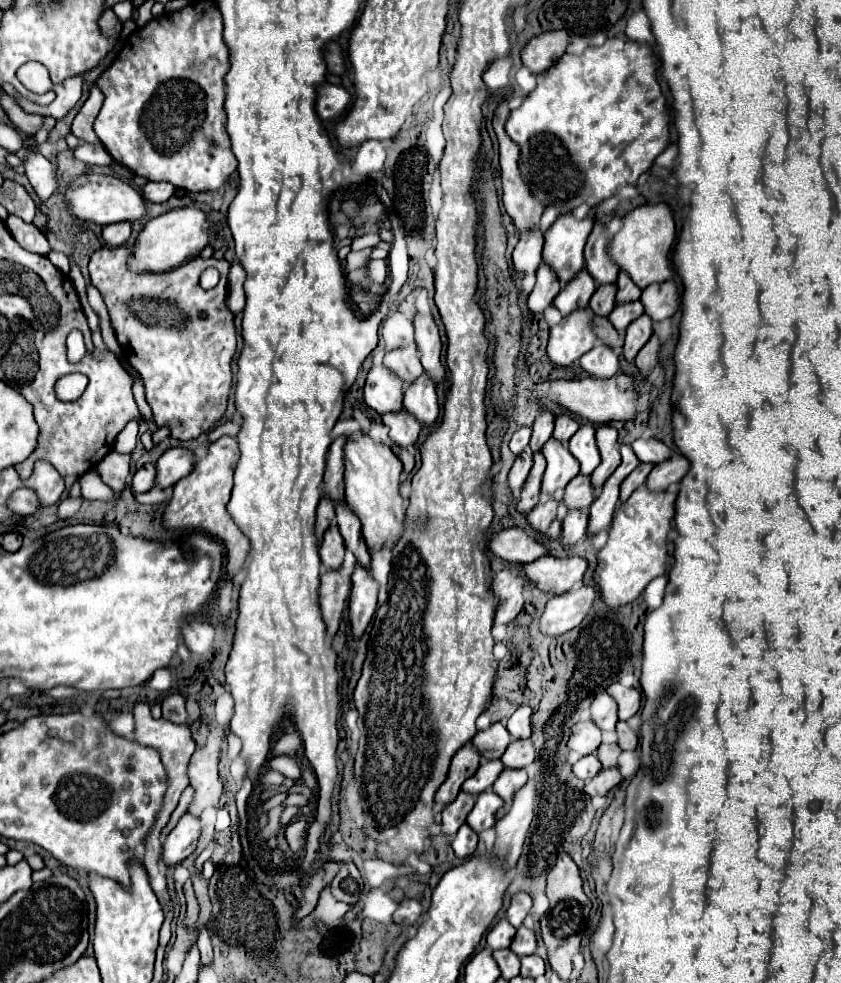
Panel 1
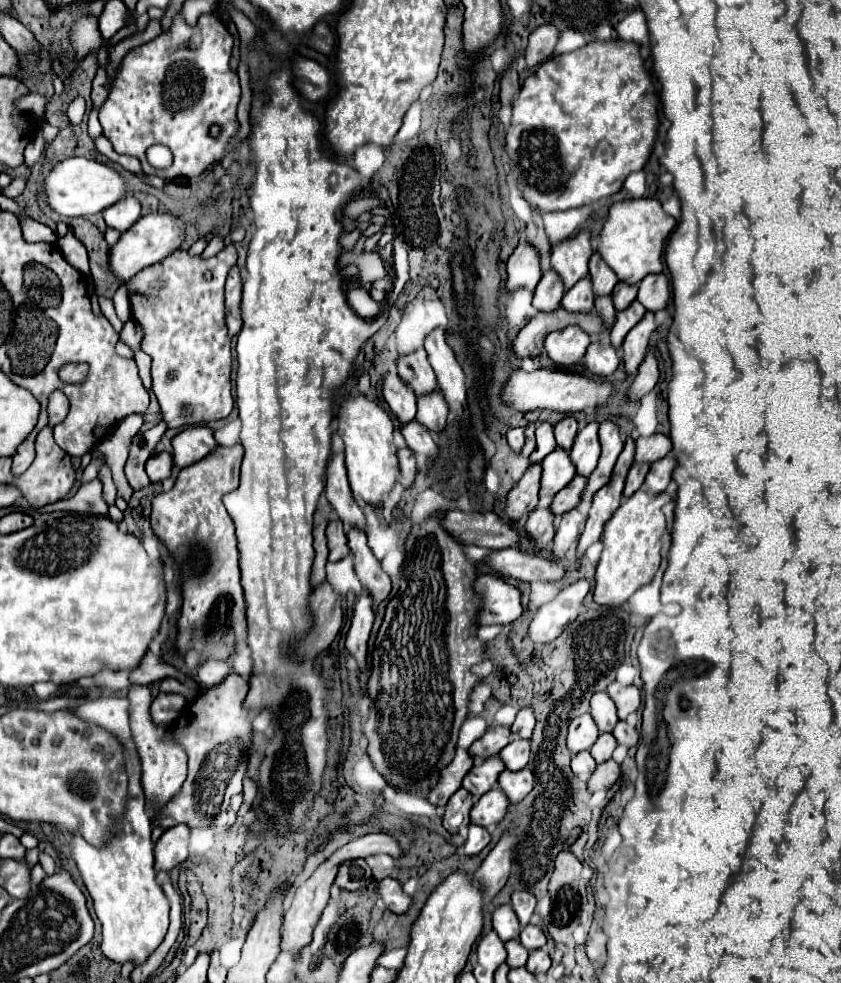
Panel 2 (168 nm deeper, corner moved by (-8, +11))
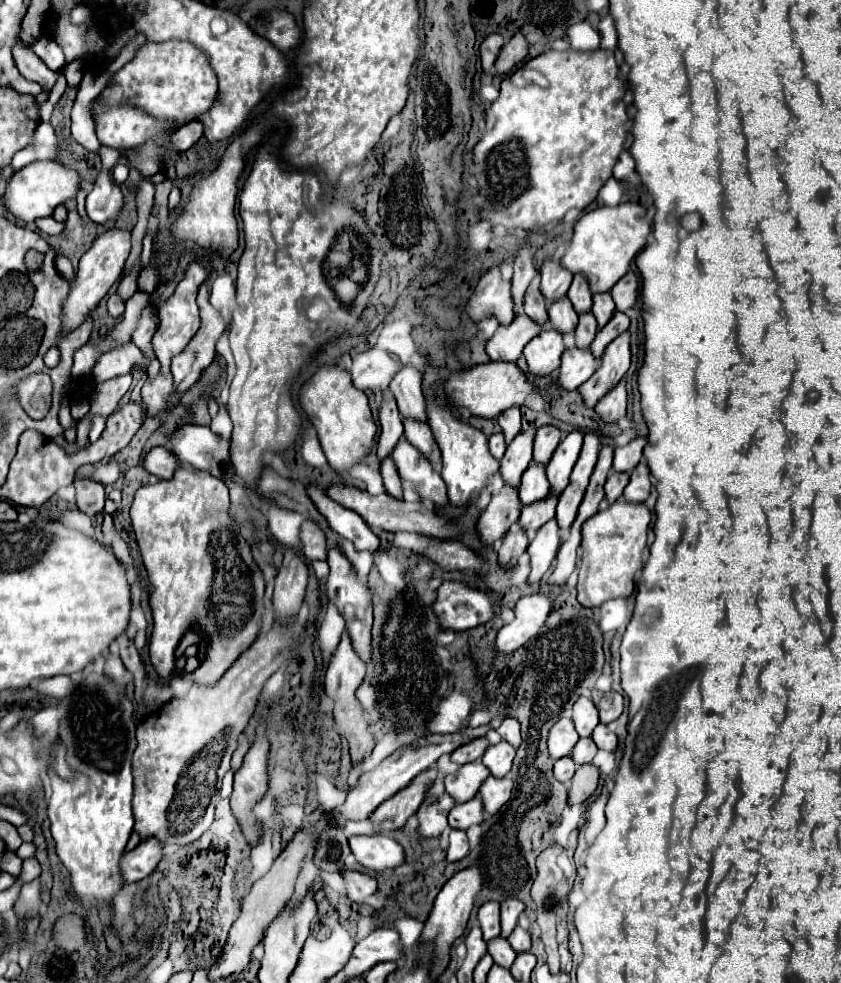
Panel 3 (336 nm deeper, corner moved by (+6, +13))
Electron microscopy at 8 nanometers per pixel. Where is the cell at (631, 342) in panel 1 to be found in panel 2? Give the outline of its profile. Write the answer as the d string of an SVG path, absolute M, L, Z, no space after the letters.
M649 311L645 313L645 317L627 333L625 341L623 341L623 361L625 361L625 369L631 377L635 377L637 373L637 365L643 361L645 353L647 353L647 343L649 343L649 335L655 331L655 315Z

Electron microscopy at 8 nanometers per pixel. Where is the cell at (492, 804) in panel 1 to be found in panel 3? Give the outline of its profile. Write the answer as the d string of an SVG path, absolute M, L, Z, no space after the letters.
M479 795L467 803L461 803L461 805L457 803L449 813L449 825L461 831L467 831L471 825L479 825L483 819L485 815L483 815L483 803Z

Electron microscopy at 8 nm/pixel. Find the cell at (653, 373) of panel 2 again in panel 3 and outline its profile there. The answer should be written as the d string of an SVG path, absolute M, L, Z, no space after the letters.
M621 381L613 391L609 391L609 395L601 399L601 403L597 403L595 413L605 423L617 423L625 415L625 407L627 407L627 391L625 381Z

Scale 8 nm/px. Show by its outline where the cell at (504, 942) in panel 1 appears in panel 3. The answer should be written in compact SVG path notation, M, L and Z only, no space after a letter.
M487 901L485 905L481 905L479 909L479 923L481 923L481 929L483 929L483 939L485 941L491 941L495 937L499 937L499 903L497 901Z

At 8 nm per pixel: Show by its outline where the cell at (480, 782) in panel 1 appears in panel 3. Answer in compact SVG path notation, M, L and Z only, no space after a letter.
M473 761L469 765L461 765L457 773L445 777L445 789L455 799L455 803L465 803L473 799L489 777L489 769L481 761Z

